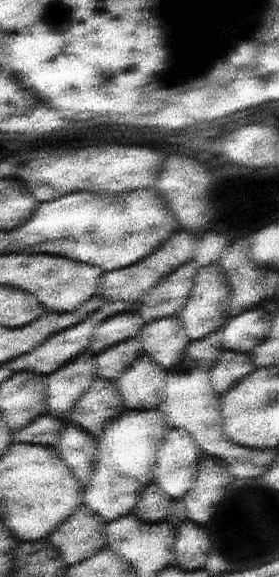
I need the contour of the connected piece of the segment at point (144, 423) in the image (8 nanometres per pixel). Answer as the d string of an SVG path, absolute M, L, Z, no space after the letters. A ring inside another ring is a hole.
M129 409L106 429L106 435L100 437L99 461L97 471L90 486L85 489L87 507L99 513L108 523L121 519L127 515L135 514L139 503L143 499L143 491L149 485L159 485L159 470L163 461L163 444L169 438L170 430L167 416L161 409L131 410Z

